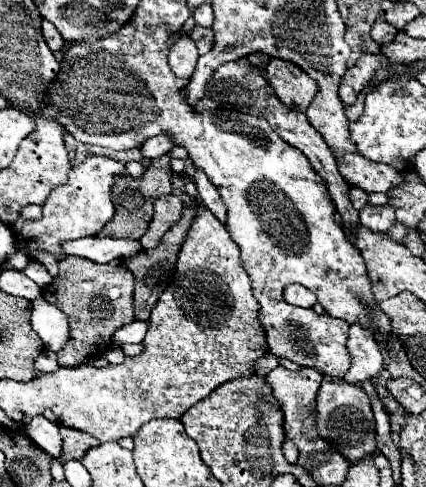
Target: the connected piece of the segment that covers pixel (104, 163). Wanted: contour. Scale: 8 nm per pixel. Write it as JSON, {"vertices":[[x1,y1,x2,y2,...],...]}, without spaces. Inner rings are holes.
{"vertices":[[90,156,78,166,70,170,70,182,56,186,46,202,42,204,42,218,38,222,26,222,20,232,16,232,18,250,28,256,30,262,38,262,38,252,50,252,56,256,58,262,66,258,62,244,68,240,84,238,84,236,96,236,106,222,114,216,114,204,110,200,110,190,114,186,116,176,124,176,126,166,108,158,108,156]]}

